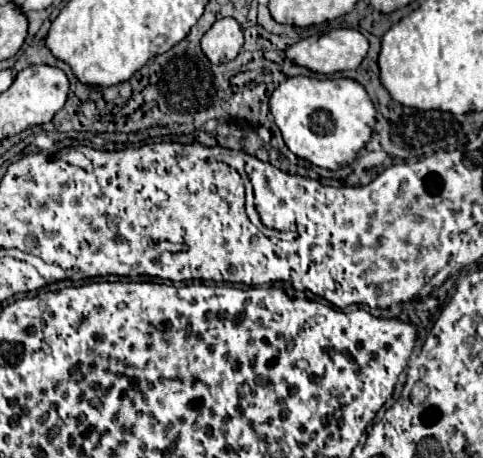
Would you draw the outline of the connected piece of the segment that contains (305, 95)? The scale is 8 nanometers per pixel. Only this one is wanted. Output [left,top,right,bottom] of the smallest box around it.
[269,77,377,171]

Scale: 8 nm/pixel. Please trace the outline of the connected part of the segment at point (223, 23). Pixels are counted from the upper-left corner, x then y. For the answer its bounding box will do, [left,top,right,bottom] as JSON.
[201,17,243,65]

